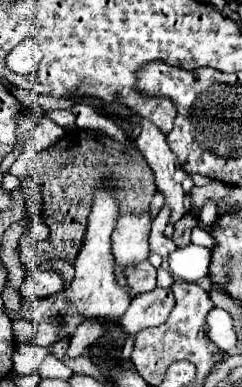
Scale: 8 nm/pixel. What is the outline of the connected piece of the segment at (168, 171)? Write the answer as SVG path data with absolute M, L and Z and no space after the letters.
M149 118L141 120L141 134L137 136L137 146L141 154L145 156L147 164L151 166L155 174L157 188L165 194L165 200L171 206L171 222L175 224L183 216L183 188L181 182L185 178L192 178L197 186L210 183L210 178L199 174L187 174L175 164L175 154L169 150L169 144L165 140L165 134L157 124L153 124Z

